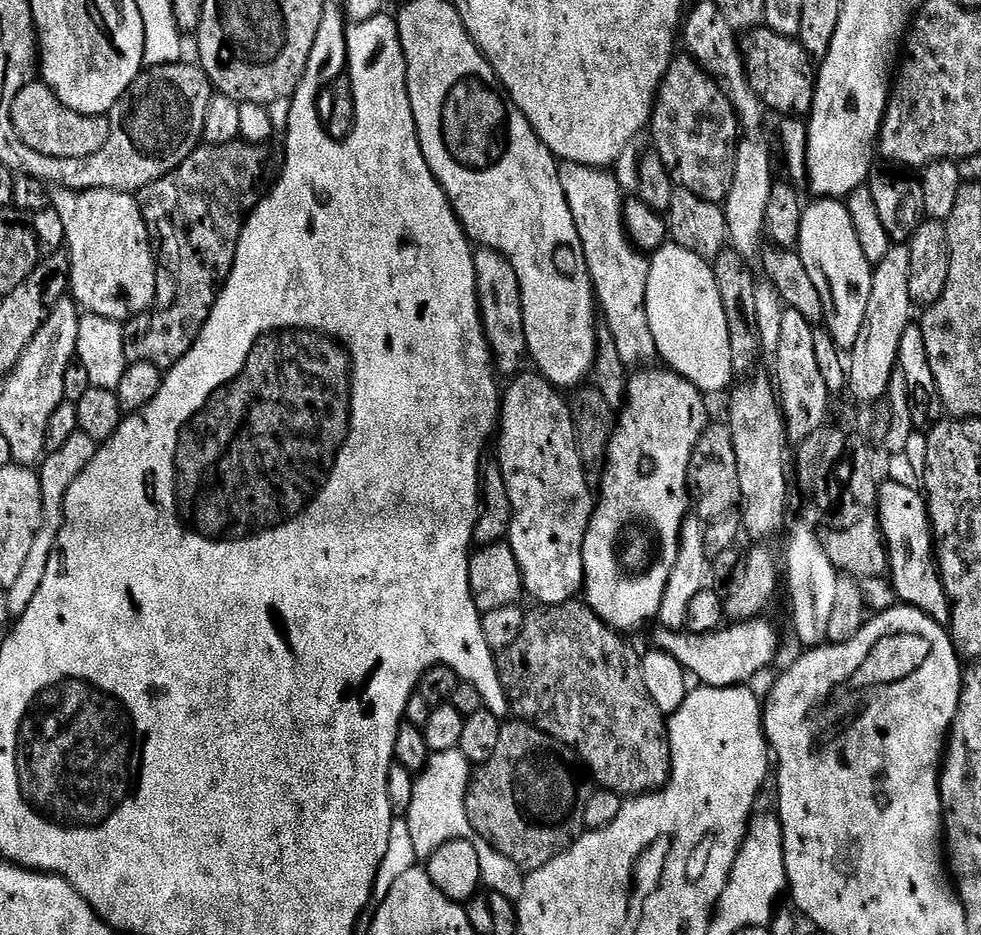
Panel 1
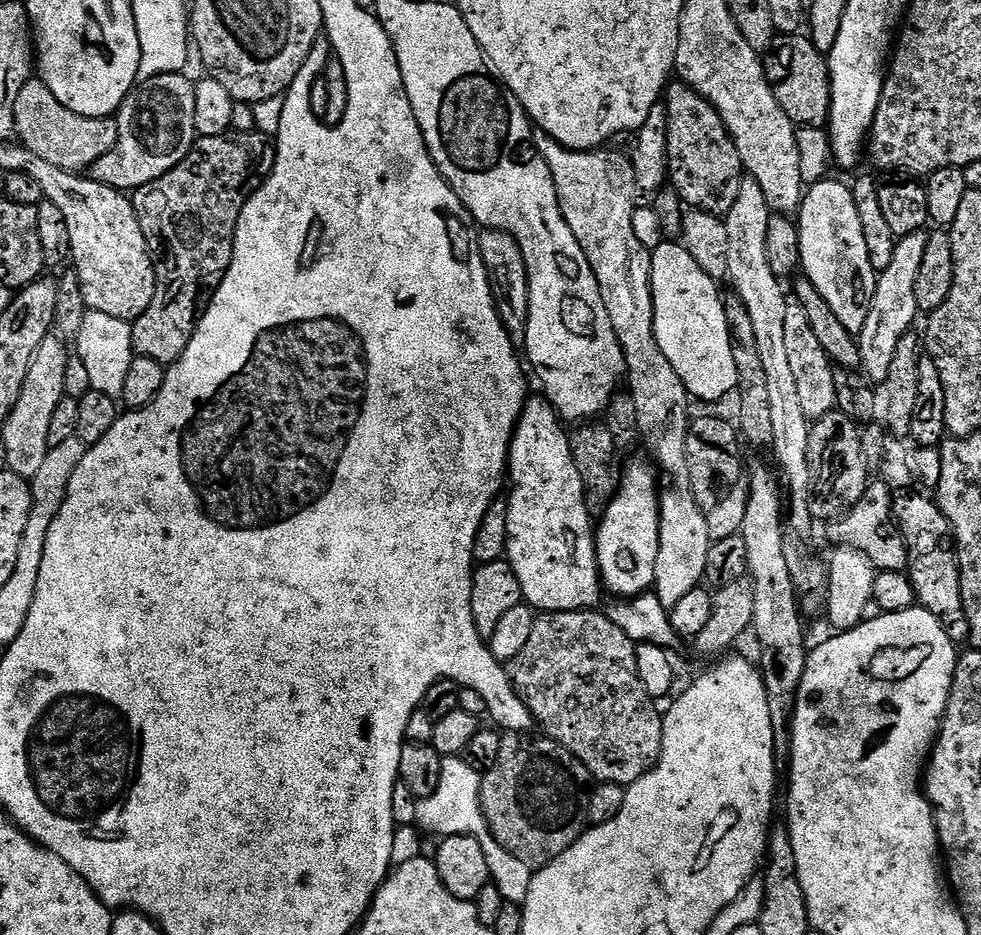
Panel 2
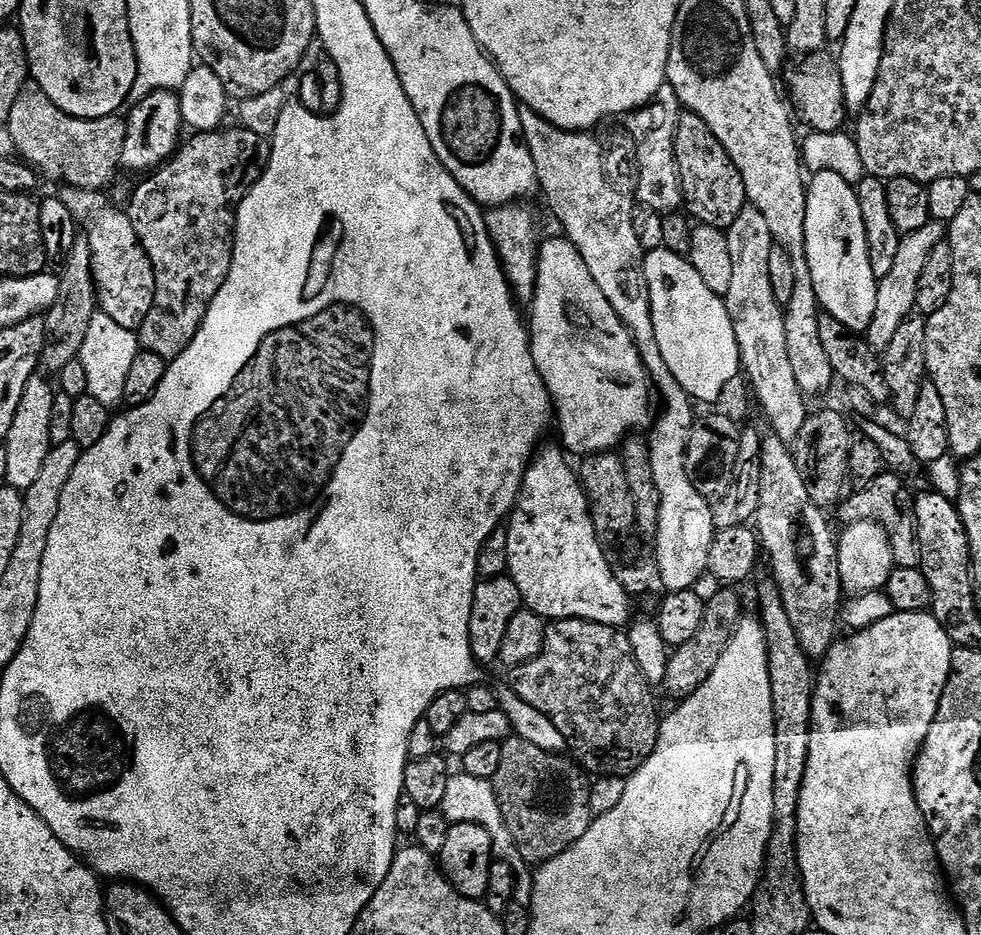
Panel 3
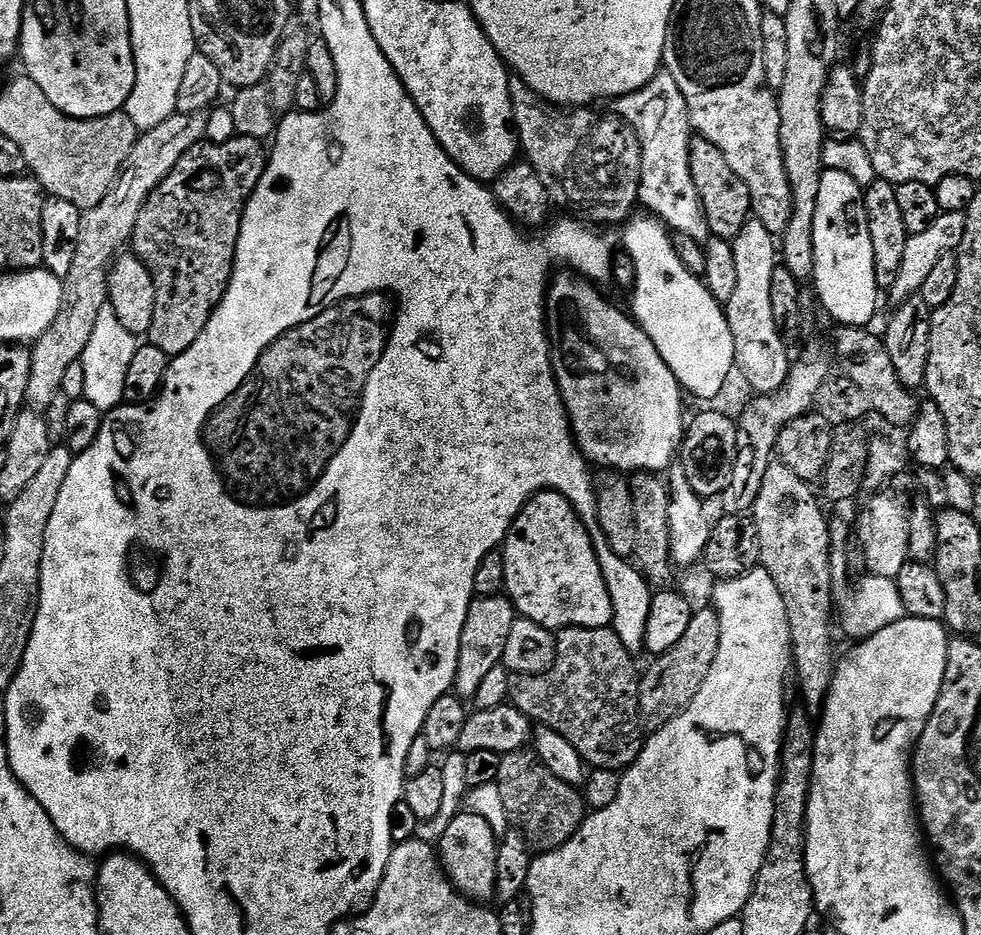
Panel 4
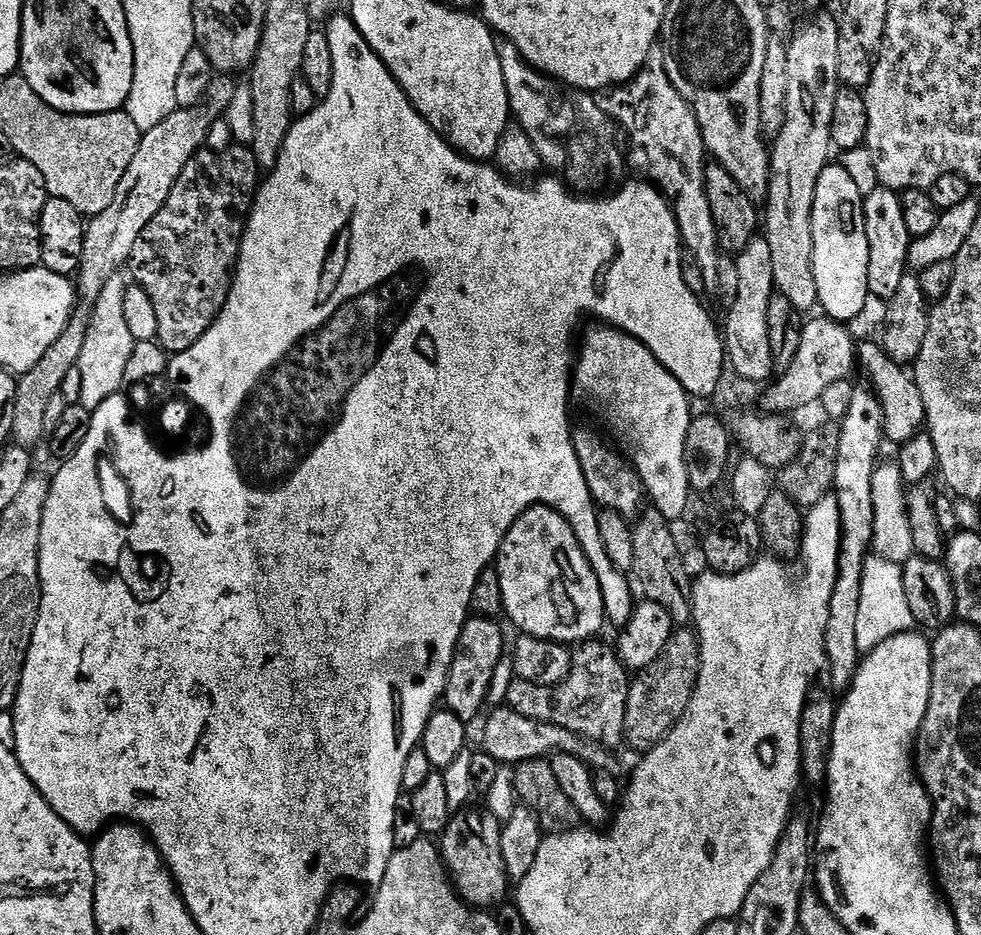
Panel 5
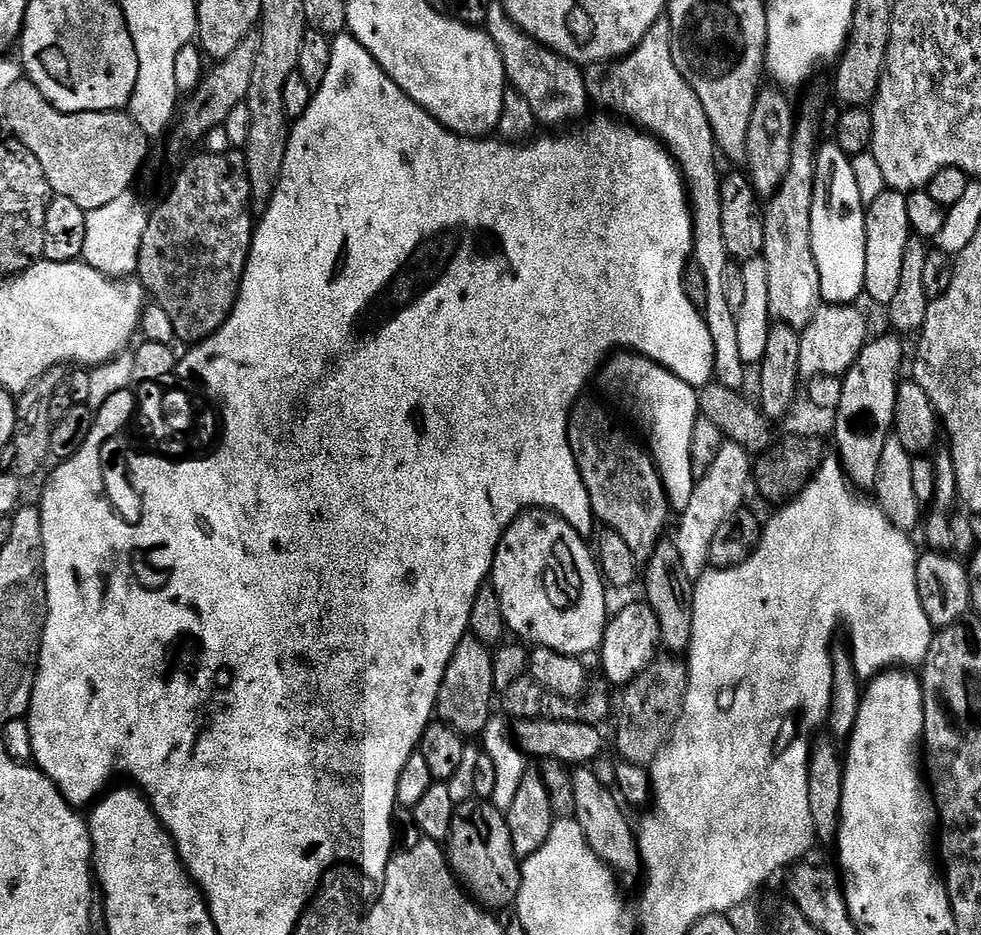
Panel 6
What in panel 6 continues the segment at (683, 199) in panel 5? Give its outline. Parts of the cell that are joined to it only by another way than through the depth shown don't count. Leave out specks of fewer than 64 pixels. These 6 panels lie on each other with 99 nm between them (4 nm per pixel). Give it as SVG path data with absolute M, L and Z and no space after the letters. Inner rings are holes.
M661 18L658 22L654 22L654 26L650 26L650 34L646 34L646 38L642 38L642 42L630 53L630 55L620 57L619 60L609 63L605 68L600 66L589 67L587 71L584 72L584 81L586 82L586 90L588 91L589 97L591 97L593 101L601 100L606 107L613 108L613 110L608 110L615 113L617 117L623 118L627 123L633 126L639 126L641 129L647 130L651 135L655 136L657 140L661 141L664 147L672 153L673 160L676 161L681 174L684 175L684 186L688 189L688 198L692 206L692 256L694 257L695 264L702 266L702 274L706 274L706 290L710 293L708 304L702 309L702 315L706 322L706 326L710 330L712 341L716 344L716 370L714 376L722 386L737 390L743 389L742 386L744 384L744 372L746 372L746 366L742 362L742 353L738 347L737 312L730 310L730 302L726 302L726 270L730 263L730 257L726 250L726 237L724 231L722 231L722 171L720 172L720 164L716 161L716 156L718 157L718 149L716 146L716 139L714 138L714 130L710 126L710 118L706 118L706 110L702 106L702 102L698 102L698 94L694 94L690 82L686 82L686 78L682 76L682 70L678 70L678 66L674 64L674 34L672 33L671 20L668 18Z

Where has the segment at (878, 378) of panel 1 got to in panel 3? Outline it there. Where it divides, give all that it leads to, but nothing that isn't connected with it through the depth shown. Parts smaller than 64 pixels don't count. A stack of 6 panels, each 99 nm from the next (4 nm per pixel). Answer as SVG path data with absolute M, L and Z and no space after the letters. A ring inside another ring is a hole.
M934 219L929 220L926 226L922 226L922 230L901 235L894 266L886 273L886 278L879 280L876 285L874 314L870 318L870 326L866 333L868 345L877 354L883 354L886 346L890 346L891 340L894 339L898 326L902 326L902 322L906 322L906 318L913 315L918 294L918 278L922 278L922 270L930 258L930 250L934 250L934 246L945 243L945 240L945 225Z

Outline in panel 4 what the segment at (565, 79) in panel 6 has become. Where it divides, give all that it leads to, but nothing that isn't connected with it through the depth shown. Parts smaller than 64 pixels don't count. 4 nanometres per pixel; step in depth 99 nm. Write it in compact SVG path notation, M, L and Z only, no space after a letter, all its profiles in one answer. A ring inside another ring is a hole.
M518 78L509 79L508 89L520 152L538 170L549 197L580 204L589 221L617 225L627 221L640 198L642 150L635 130L619 116L603 116L588 106L571 110L545 106L545 100Z

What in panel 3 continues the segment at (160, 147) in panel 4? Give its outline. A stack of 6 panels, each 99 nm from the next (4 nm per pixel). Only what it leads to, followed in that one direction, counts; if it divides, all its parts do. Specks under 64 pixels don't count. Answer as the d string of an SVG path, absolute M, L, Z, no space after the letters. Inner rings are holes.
M87 239L77 240L68 263L63 265L59 277L58 298L44 316L46 338L40 355L40 363L45 373L52 372L48 374L58 374L68 363L78 359L82 350L82 342L86 342L90 318L94 318L94 314L98 311L96 283L92 277L92 255Z

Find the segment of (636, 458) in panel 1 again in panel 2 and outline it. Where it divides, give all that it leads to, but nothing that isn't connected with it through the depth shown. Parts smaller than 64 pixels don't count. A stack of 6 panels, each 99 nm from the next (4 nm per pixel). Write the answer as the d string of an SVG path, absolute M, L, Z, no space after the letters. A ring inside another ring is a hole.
M632 460L623 465L620 489L603 516L599 517L594 532L596 561L603 587L619 598L643 597L647 593L644 591L647 588L649 591L656 583L654 570L658 562L662 488L656 485L657 469L645 460Z

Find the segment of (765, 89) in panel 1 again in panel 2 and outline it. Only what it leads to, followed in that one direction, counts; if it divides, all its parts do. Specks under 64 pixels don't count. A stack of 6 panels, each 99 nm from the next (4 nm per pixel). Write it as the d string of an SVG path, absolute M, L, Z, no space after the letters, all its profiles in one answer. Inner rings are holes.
M782 34L764 56L764 73L775 90L778 104L797 127L824 128L832 105L832 78L827 57L804 34Z

